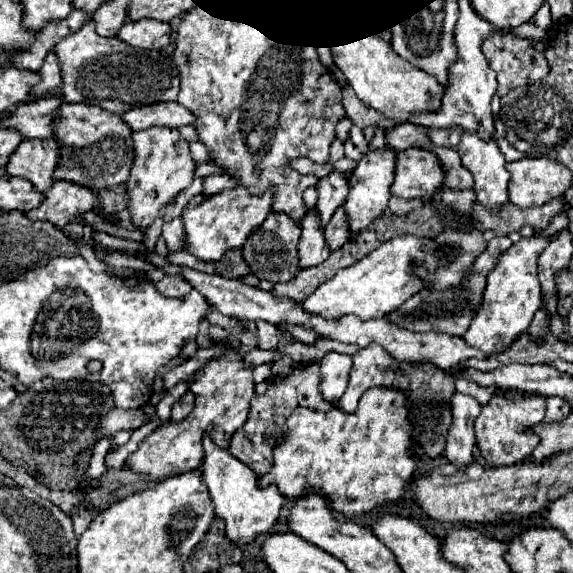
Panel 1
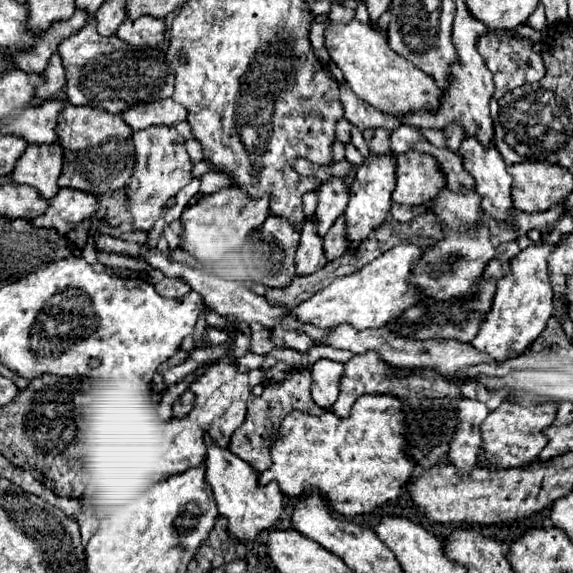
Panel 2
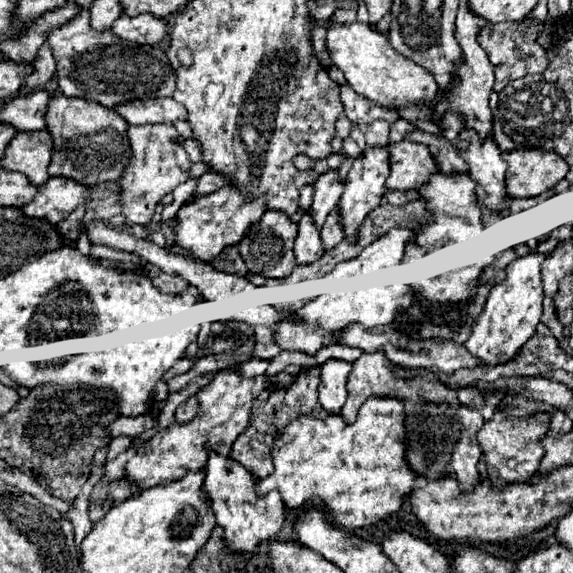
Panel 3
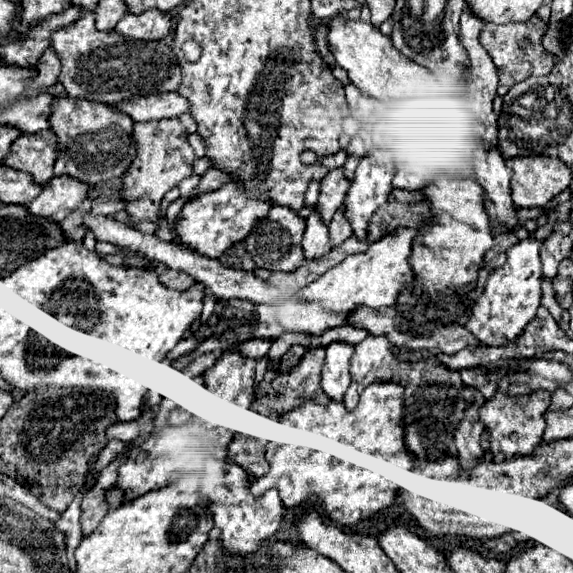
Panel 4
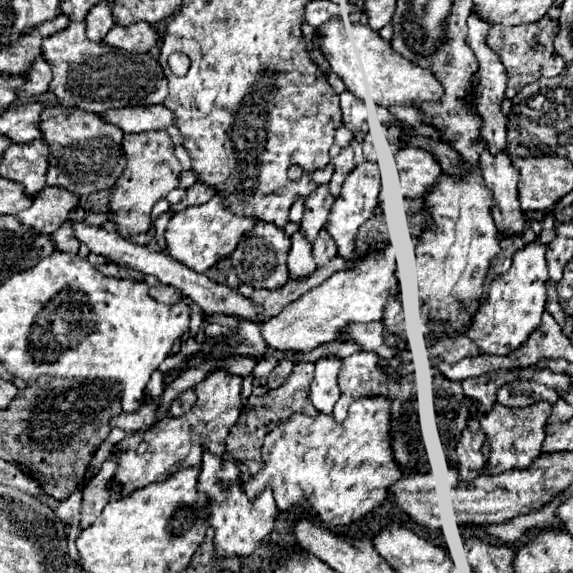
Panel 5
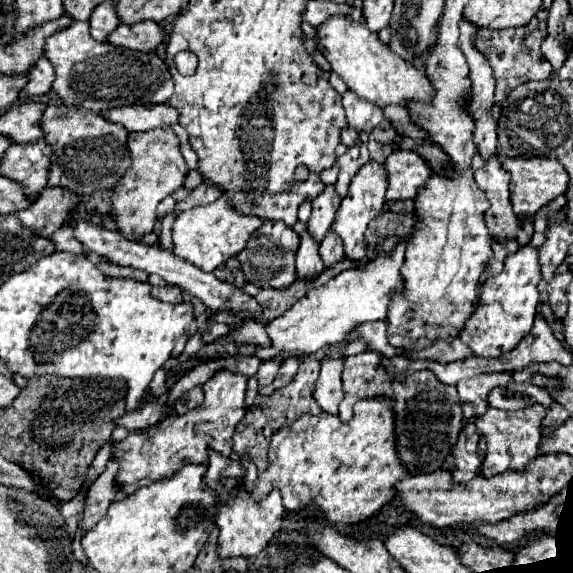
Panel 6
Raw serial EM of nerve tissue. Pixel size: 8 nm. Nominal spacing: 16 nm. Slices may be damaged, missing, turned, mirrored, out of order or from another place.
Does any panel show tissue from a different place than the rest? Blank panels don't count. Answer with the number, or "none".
none

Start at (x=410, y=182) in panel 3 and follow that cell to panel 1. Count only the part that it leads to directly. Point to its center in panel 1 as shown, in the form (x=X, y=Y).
(x=418, y=174)

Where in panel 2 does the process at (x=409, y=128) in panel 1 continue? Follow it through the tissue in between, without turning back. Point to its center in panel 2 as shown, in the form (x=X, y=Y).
(x=404, y=137)

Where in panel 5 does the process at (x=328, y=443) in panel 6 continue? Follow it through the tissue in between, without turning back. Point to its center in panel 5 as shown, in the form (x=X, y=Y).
(x=341, y=473)

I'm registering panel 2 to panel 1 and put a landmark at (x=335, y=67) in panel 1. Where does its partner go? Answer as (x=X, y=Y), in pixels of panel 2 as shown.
(x=332, y=61)

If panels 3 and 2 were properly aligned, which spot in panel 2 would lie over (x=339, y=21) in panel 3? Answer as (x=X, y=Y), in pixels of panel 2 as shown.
(x=337, y=19)

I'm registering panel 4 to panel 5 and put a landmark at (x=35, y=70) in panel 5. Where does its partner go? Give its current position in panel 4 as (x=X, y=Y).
(x=42, y=63)

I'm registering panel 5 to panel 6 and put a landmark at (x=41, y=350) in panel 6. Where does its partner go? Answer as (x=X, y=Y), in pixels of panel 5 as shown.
(x=40, y=350)

